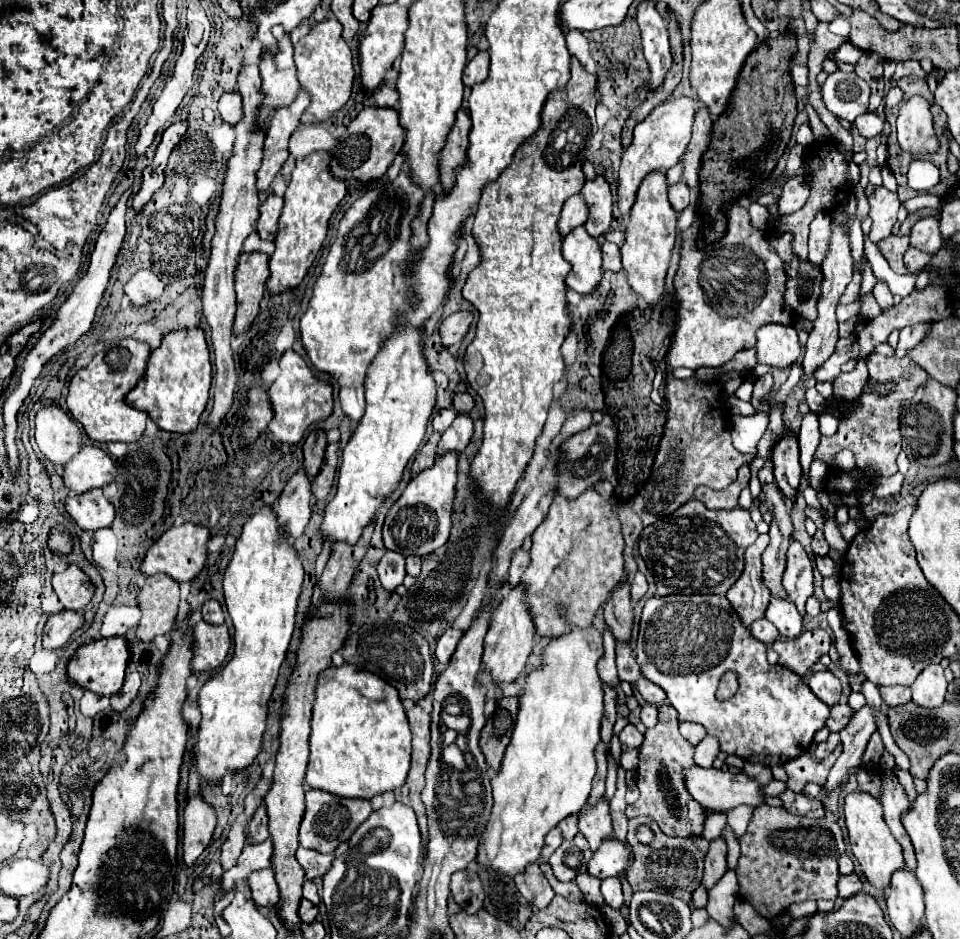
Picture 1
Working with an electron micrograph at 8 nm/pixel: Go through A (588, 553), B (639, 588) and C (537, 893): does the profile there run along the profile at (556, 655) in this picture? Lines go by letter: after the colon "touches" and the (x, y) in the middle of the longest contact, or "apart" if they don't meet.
A: touches (570, 630)
B: apart
C: touches (525, 869)

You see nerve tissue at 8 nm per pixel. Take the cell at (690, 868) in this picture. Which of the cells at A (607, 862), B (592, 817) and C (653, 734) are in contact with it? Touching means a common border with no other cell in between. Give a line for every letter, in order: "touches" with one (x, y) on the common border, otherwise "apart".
A: touches (630, 850)
B: apart
C: touches (682, 837)

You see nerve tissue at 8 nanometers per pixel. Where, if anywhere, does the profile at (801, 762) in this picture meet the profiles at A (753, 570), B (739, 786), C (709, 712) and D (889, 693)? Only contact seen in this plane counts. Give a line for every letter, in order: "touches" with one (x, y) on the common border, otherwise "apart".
A: apart
B: apart
C: touches (796, 756)
D: apart

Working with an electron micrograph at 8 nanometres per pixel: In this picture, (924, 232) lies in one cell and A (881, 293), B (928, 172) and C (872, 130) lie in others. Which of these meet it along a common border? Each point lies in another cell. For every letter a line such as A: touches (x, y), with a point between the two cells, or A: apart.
A: apart
B: apart
C: apart

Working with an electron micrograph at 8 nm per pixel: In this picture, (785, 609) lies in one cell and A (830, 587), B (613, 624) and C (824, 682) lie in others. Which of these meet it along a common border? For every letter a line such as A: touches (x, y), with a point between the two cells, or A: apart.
A: apart
B: apart
C: apart

